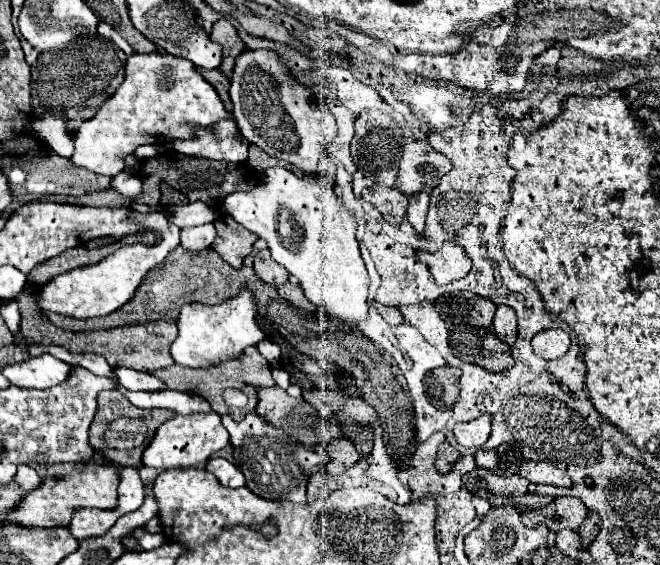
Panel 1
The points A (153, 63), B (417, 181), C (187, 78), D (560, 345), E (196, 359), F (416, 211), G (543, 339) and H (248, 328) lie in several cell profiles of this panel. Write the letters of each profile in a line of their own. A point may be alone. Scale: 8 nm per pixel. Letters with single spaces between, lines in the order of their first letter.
A C
B
D G
E H
F

